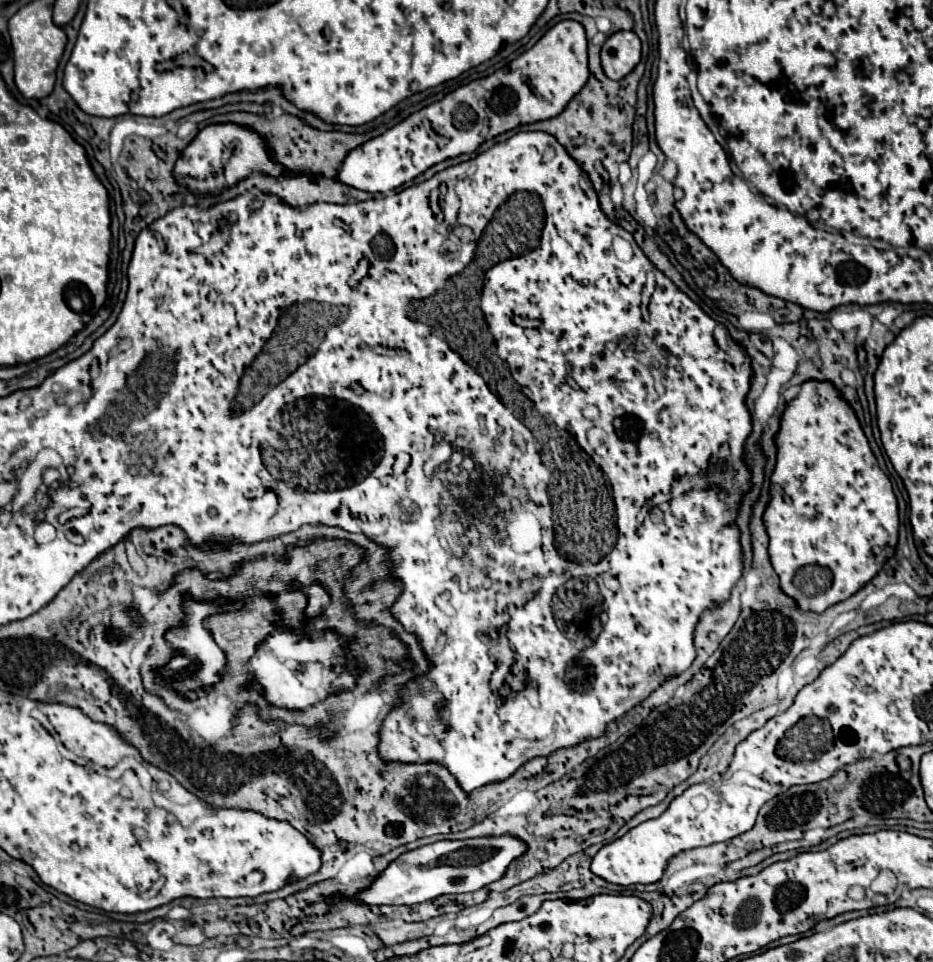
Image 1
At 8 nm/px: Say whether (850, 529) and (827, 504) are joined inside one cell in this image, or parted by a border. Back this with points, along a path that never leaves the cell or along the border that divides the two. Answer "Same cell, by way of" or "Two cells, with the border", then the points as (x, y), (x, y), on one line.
Same cell, by way of (835, 515)

